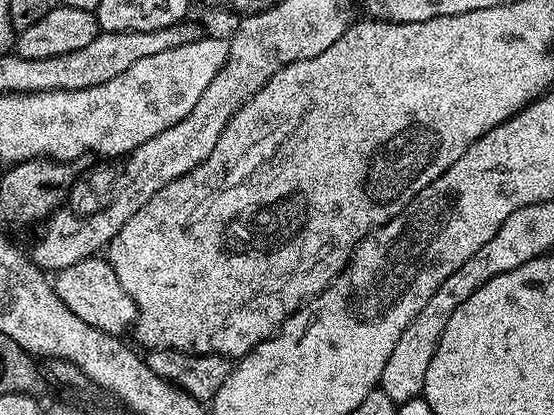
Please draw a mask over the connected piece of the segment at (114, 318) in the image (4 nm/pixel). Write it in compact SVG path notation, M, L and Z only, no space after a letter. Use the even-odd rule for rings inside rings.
M100 255L88 256L83 262L75 262L75 266L62 268L52 281L57 297L64 302L71 314L79 314L87 326L95 326L113 336L128 333L137 323L137 307L135 302L119 286L119 278L115 278L115 270L108 259Z

